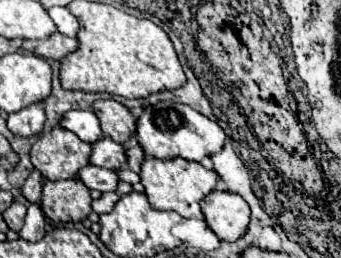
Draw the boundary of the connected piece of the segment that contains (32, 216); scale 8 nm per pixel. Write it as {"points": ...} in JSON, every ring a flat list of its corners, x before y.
{"points":[[31,202,29,208,27,208,25,224,23,224,19,236,29,240,29,242,37,242,45,236,45,226,47,226,47,220,45,220,41,208,39,208,39,202]]}

